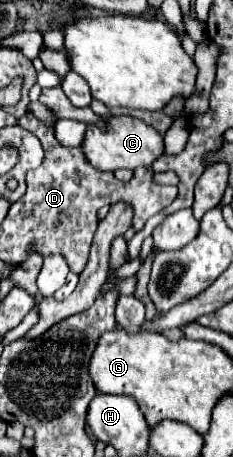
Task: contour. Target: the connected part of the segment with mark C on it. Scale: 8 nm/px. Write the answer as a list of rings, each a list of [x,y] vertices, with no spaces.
[[[112,115],[112,117],[102,117],[106,123],[106,131],[102,131],[98,125],[90,123],[82,141],[82,151],[88,159],[88,163],[98,169],[98,171],[116,171],[120,167],[136,169],[140,165],[150,165],[154,163],[160,155],[164,155],[164,143],[162,135],[154,131],[150,125],[144,121],[130,117],[130,115]]]

